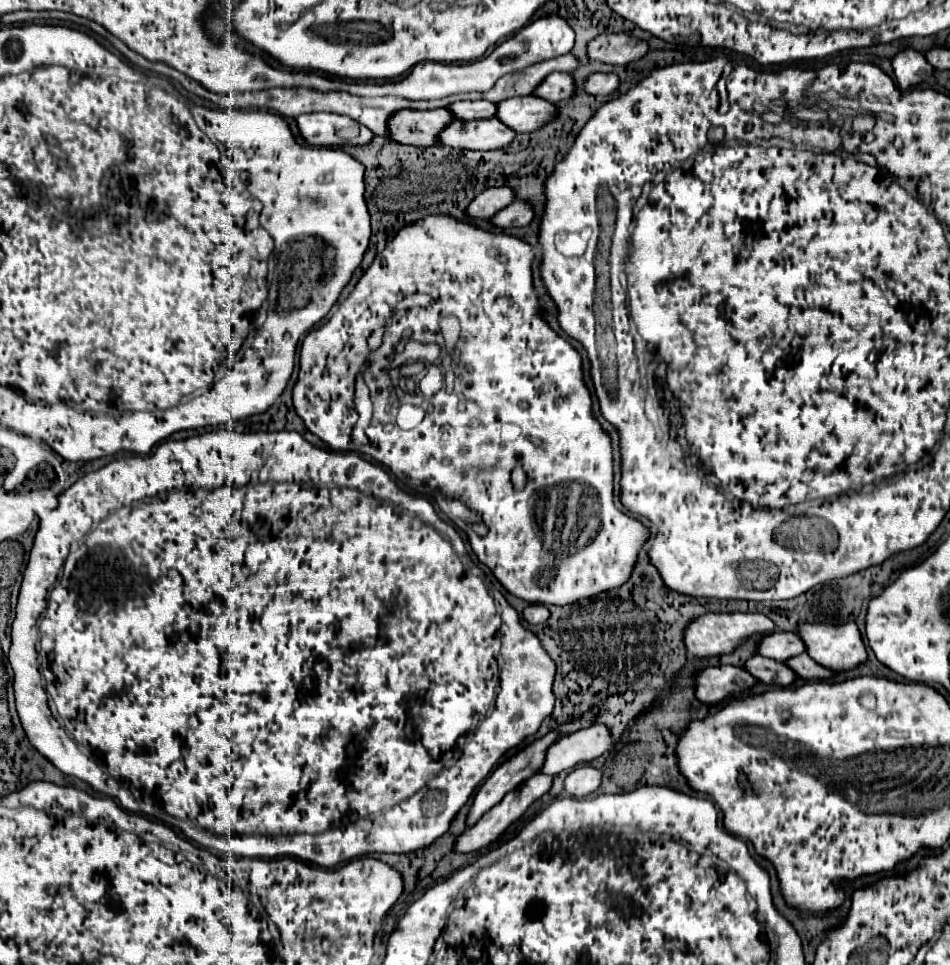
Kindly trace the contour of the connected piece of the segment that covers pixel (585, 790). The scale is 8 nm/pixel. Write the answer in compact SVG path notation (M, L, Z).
M594 766L574 768L564 780L566 792L570 796L580 796L580 798L594 794L600 788L600 784L602 784L602 770Z

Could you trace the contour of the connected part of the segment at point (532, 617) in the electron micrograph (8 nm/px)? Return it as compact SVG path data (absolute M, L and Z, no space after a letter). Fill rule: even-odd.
M530 604L530 606L524 608L522 616L524 616L524 620L528 624L544 624L548 620L550 612L548 612L548 608L544 604Z

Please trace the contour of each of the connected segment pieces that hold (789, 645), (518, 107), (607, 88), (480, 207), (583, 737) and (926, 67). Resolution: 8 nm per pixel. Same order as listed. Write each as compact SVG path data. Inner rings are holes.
M772 632L764 636L758 648L758 654L780 662L786 662L788 658L798 656L802 652L806 652L806 644L796 632Z
M534 94L522 96L522 98L508 98L506 102L498 102L498 120L502 120L506 126L512 126L516 132L534 132L546 126L546 122L552 122L556 114L556 106L546 102L544 98L538 98Z
M592 74L584 86L594 96L610 96L620 86L620 78L616 74Z
M490 186L478 194L468 206L468 214L474 218L492 218L498 210L516 200L516 190L512 186Z
M600 722L570 736L562 736L550 746L550 752L546 752L546 762L540 772L556 776L562 770L572 770L580 762L590 762L610 748L610 740L610 728Z
M912 48L898 52L892 60L892 68L896 74L896 82L902 90L914 88L922 84L926 78L934 76L934 68L928 64L926 56Z

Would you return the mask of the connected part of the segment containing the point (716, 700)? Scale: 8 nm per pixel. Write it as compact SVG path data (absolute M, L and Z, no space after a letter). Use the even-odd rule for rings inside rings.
M718 666L718 668L704 668L696 674L696 698L702 704L720 704L726 698L740 694L744 690L752 690L758 682L748 670L736 666Z

